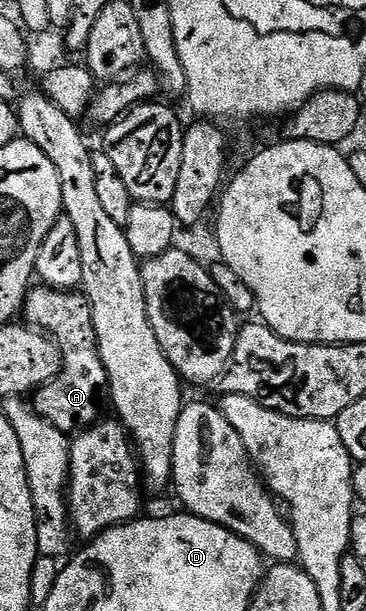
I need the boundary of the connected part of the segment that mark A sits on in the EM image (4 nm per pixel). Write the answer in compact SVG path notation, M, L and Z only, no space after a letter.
M32 286L24 298L22 316L31 327L47 332L64 355L64 367L60 369L60 375L55 376L49 384L35 389L34 407L41 421L53 424L65 434L75 434L97 423L101 419L100 411L104 404L106 408L109 403L110 385L106 366L98 350L96 327L88 297L72 290Z

